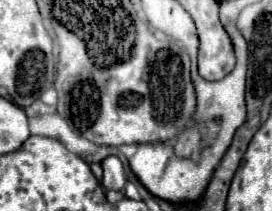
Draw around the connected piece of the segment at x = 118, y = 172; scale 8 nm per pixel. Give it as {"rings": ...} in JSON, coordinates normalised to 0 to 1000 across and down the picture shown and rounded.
{"rings":[[[397,739],[375,768],[382,796],[382,891],[390,900],[426,900],[426,910],[456,910],[456,872],[463,872],[463,825],[456,825],[456,787],[426,739]]]}

